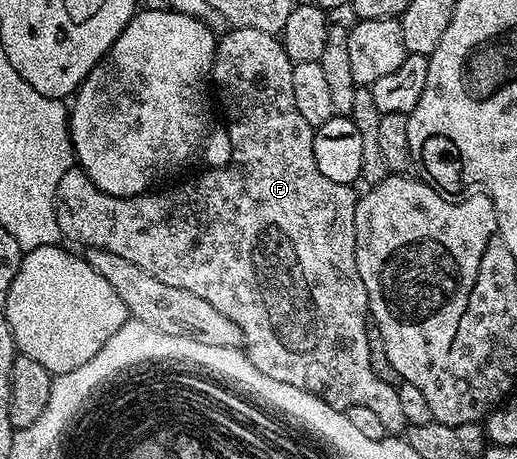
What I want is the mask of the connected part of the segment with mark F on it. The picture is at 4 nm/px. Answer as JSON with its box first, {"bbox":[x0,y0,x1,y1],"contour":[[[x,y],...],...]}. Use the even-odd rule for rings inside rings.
{"bbox":[54,26,408,434],"contour":[[[234,26],[217,41],[214,49],[212,84],[216,89],[220,104],[220,99],[222,99],[223,106],[230,108],[228,131],[234,155],[229,164],[232,166],[236,166],[236,162],[254,164],[254,184],[240,188],[240,200],[216,198],[216,168],[206,168],[200,171],[202,173],[195,180],[186,180],[183,184],[176,185],[175,188],[164,189],[163,192],[151,190],[143,192],[141,196],[113,196],[101,192],[81,168],[71,166],[64,174],[64,178],[60,178],[60,186],[56,186],[54,195],[56,222],[67,241],[79,240],[80,243],[90,248],[103,248],[112,254],[120,254],[120,258],[128,258],[128,262],[140,266],[140,270],[152,274],[152,278],[160,278],[160,282],[168,282],[168,286],[180,286],[180,290],[188,290],[196,294],[196,298],[204,298],[208,306],[216,306],[216,310],[224,314],[224,318],[232,318],[232,322],[240,326],[246,357],[250,359],[252,366],[256,366],[256,370],[260,370],[262,374],[268,374],[268,378],[277,378],[280,382],[292,382],[292,386],[300,386],[300,390],[308,390],[316,394],[333,408],[345,410],[352,406],[364,406],[380,417],[380,422],[384,422],[384,430],[387,434],[402,434],[405,433],[408,425],[404,418],[404,409],[400,407],[398,389],[395,385],[380,382],[380,378],[376,378],[376,370],[372,370],[372,358],[368,354],[366,326],[370,316],[370,303],[368,290],[364,290],[364,278],[360,278],[360,270],[356,266],[354,215],[359,193],[353,192],[355,189],[349,184],[332,182],[332,178],[324,178],[324,174],[320,174],[320,166],[316,166],[314,157],[314,129],[308,122],[304,122],[300,110],[296,110],[296,94],[292,94],[294,66],[294,61],[288,58],[285,44],[273,32]]]}

